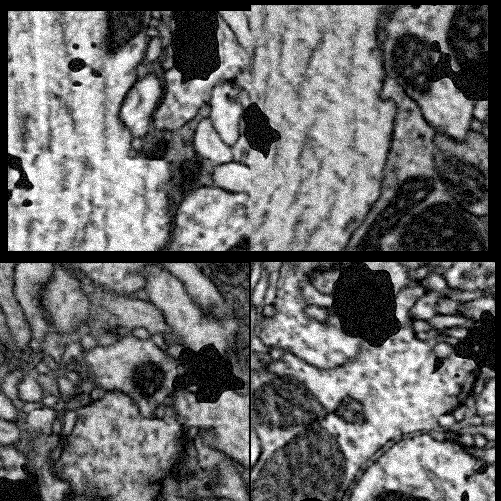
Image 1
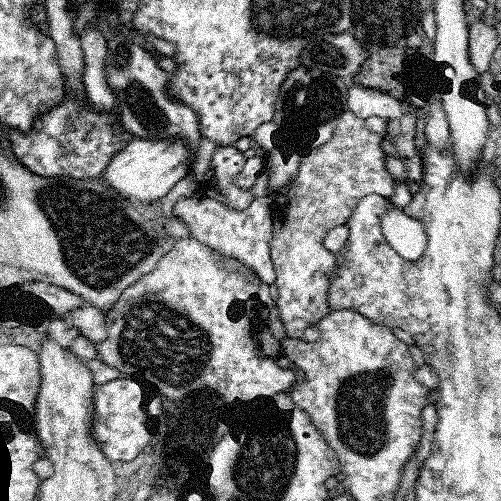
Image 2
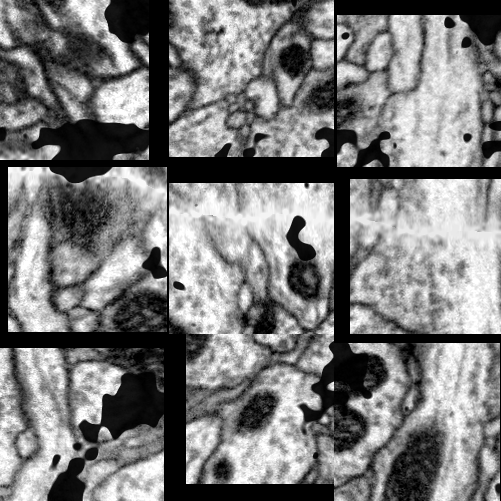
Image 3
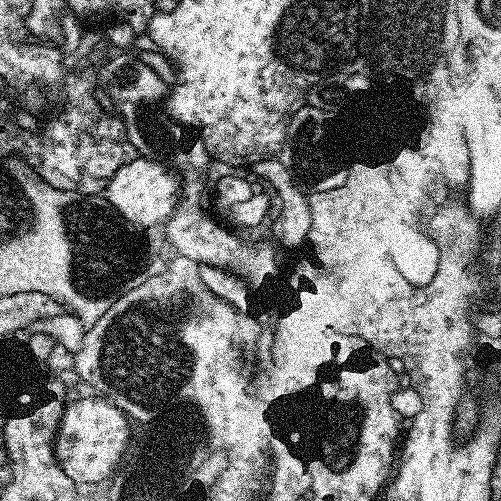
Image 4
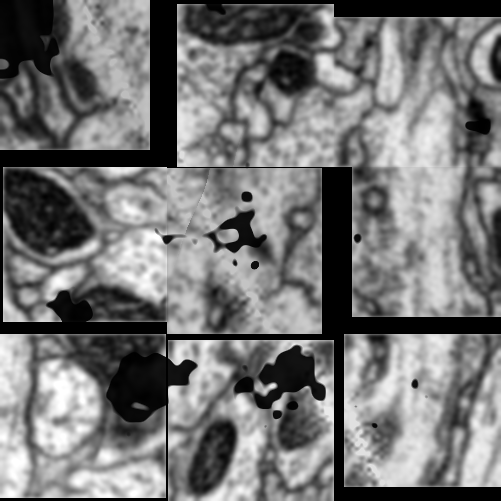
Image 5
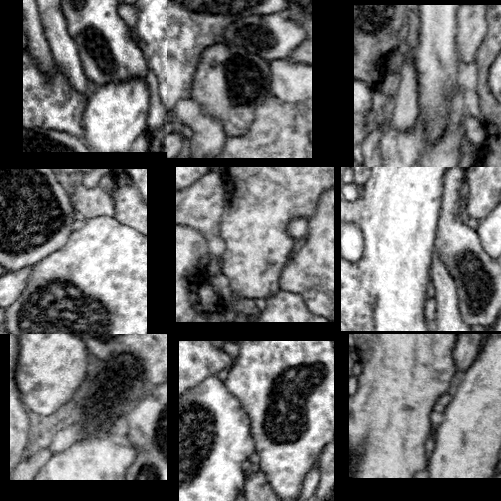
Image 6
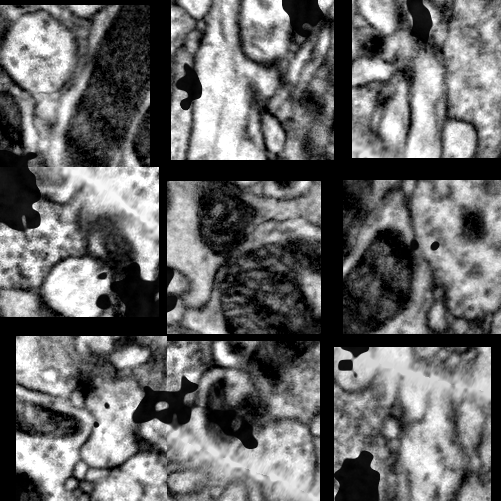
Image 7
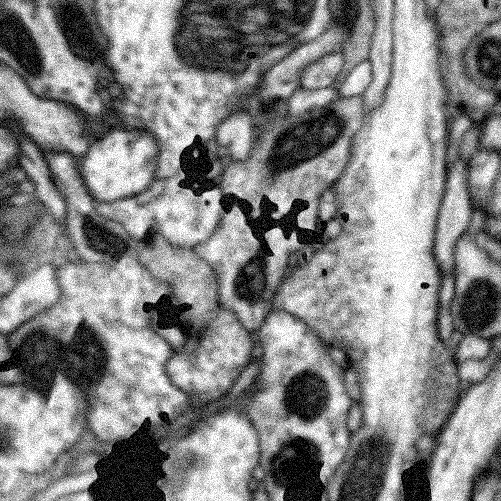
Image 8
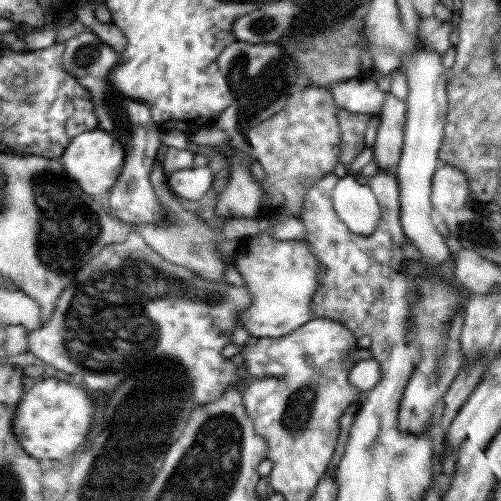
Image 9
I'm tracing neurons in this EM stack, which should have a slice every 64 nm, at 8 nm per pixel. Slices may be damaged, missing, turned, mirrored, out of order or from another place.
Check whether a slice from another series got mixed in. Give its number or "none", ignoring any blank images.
1

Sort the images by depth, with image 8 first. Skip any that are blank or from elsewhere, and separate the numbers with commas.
8, 3, 5, 6, 2, 4, 9, 7

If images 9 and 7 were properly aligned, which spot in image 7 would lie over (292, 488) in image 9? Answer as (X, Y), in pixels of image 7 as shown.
(474, 309)

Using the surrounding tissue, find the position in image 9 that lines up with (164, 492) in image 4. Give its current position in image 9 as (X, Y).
(143, 461)

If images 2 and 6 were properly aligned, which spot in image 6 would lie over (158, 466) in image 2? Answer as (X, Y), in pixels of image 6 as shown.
(74, 424)

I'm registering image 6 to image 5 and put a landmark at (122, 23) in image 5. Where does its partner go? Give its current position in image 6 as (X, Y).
(159, 2)

